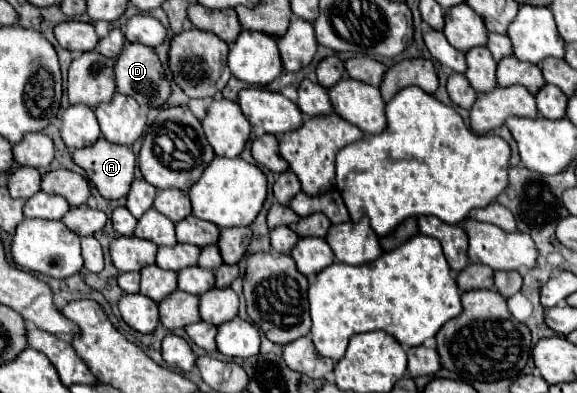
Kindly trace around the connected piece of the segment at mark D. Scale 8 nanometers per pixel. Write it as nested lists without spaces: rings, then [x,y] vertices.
[[[126,42],[124,50],[120,50],[120,54],[114,60],[114,76],[116,76],[116,90],[120,94],[132,96],[140,104],[142,110],[148,110],[148,106],[156,106],[156,108],[164,106],[164,102],[170,96],[170,84],[164,78],[162,64],[160,64],[158,56],[154,54],[154,50],[148,46],[140,46],[136,42],[134,44]]]

